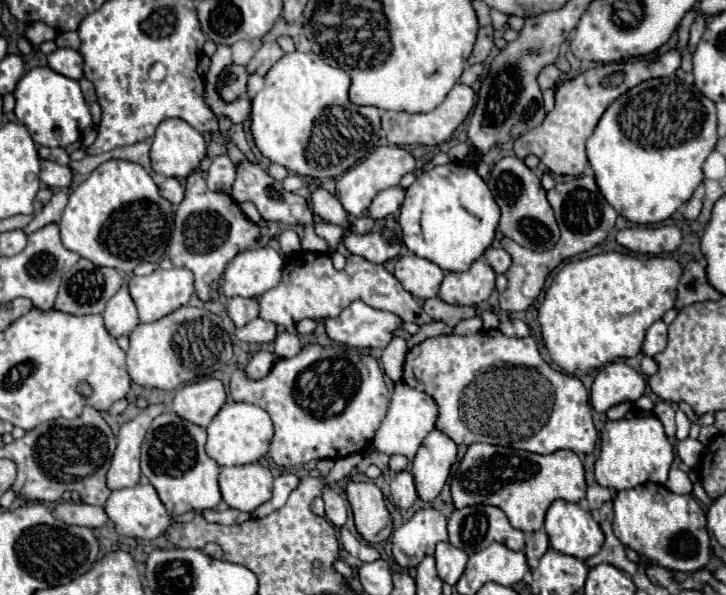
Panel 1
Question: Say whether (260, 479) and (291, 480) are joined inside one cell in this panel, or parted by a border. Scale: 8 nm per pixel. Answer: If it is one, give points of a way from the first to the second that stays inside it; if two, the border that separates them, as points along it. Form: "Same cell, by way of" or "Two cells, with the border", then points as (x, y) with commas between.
Two cells, with the border (251, 514), (255, 509), (258, 509), (271, 499), (275, 475)

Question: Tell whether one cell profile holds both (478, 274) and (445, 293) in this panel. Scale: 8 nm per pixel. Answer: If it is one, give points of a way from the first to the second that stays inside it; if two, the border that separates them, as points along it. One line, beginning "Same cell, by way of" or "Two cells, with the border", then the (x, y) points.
Same cell, by way of (468, 296)

